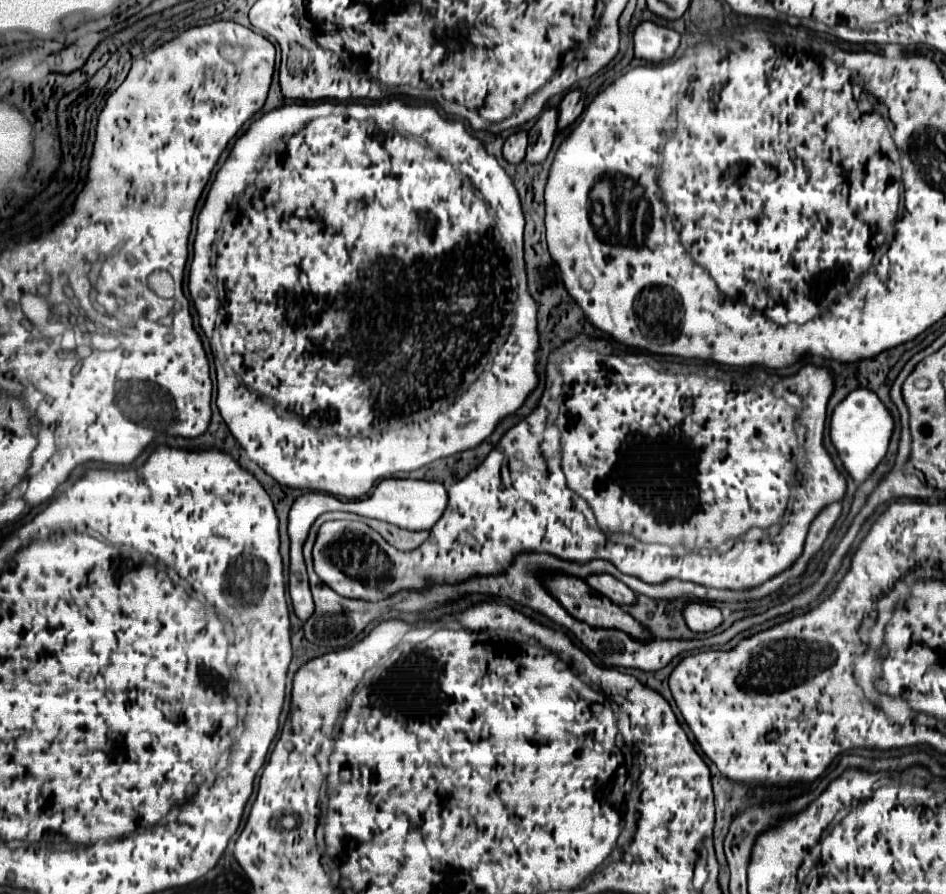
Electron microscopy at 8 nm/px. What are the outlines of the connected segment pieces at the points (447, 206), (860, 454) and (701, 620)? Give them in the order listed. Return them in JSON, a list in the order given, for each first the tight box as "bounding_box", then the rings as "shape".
[{"bounding_box":[189,98,539,498],"shape":[[[393,98],[389,102],[377,102],[377,104],[365,104],[365,116],[355,118],[347,114],[325,114],[321,112],[321,106],[327,106],[323,102],[313,104],[285,104],[281,108],[275,108],[267,114],[263,114],[259,120],[255,120],[247,132],[235,142],[229,158],[221,166],[221,170],[215,176],[215,182],[211,184],[211,190],[207,194],[207,200],[199,212],[197,218],[197,236],[193,244],[193,262],[189,268],[189,294],[193,298],[195,310],[199,314],[199,324],[205,332],[205,336],[211,342],[211,350],[215,356],[215,370],[217,370],[217,408],[229,426],[235,440],[245,450],[247,458],[257,462],[273,480],[277,480],[283,486],[299,488],[299,490],[311,490],[311,492],[325,492],[339,498],[361,498],[367,494],[379,480],[397,476],[401,472],[413,472],[419,470],[439,458],[447,458],[465,450],[471,450],[479,446],[485,438],[489,438],[499,422],[507,418],[509,414],[517,412],[527,396],[537,388],[539,374],[537,374],[537,350],[539,350],[539,334],[537,334],[537,308],[535,300],[531,300],[531,294],[527,292],[527,276],[525,268],[519,264],[513,264],[515,270],[509,268],[513,260],[513,246],[523,246],[523,228],[525,228],[525,216],[519,204],[519,194],[509,178],[509,174],[501,168],[495,156],[489,156],[485,146],[473,138],[467,128],[461,122],[449,122],[433,106],[415,106],[407,104],[405,100]]]},{"bounding_box":[829,388,893,482],"shape":[[[857,388],[849,392],[835,406],[831,414],[831,426],[829,426],[831,444],[839,452],[839,460],[843,462],[843,468],[855,482],[863,482],[875,470],[875,466],[883,460],[889,438],[891,438],[891,430],[893,430],[891,414],[881,404],[877,394],[867,388]]]},{"bounding_box":[683,602,723,632],"shape":[[[687,602],[683,606],[683,618],[693,632],[711,632],[723,622],[721,610],[717,606],[699,602]]]}]

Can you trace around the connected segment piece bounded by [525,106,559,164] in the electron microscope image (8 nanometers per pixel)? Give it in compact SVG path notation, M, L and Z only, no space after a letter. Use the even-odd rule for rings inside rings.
M551 106L547 110L543 110L543 114L539 116L539 120L535 122L535 126L529 130L529 148L527 148L527 162L531 164L539 164L547 158L551 146L553 146L553 138L557 132L557 108Z

